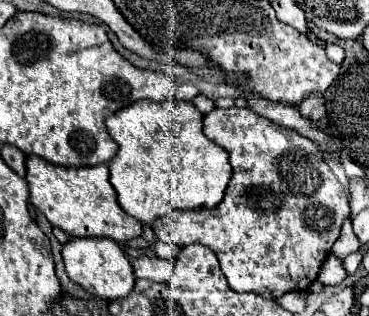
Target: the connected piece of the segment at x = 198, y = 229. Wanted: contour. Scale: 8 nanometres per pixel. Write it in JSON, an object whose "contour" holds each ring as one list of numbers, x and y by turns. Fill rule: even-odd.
{"contour":[[215,108,203,118,203,134,229,152,233,178,225,198,211,210,175,210,153,224,159,240,175,246,203,244,215,252,227,282,237,292,257,292,265,298,279,298,291,290,307,290,319,276,343,222,349,218,349,198,333,176,327,162,317,154,317,146,257,114,249,108]]}

